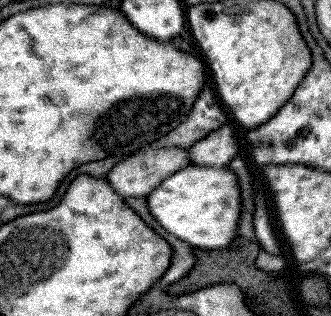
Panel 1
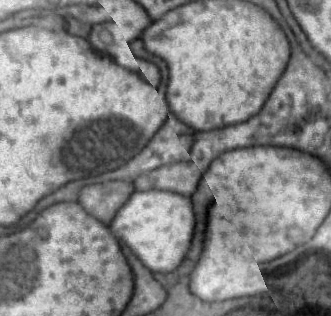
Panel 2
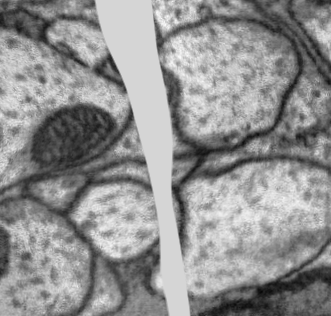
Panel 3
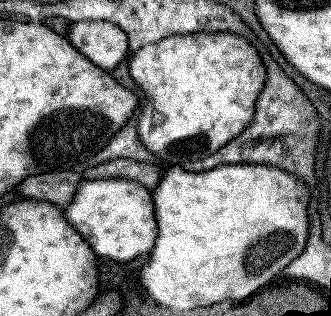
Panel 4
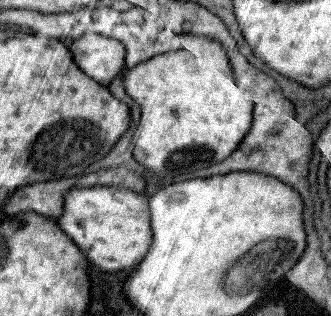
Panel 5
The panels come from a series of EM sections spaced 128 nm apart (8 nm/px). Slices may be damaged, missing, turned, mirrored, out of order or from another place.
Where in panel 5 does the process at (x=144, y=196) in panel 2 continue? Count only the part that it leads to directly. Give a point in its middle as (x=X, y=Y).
(x=112, y=225)

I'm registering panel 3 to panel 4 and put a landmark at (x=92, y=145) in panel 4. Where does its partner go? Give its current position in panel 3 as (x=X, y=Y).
(x=85, y=146)

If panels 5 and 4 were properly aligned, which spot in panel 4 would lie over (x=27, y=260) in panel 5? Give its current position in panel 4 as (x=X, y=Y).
(x=17, y=253)

